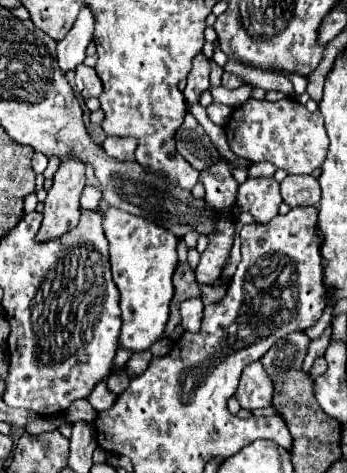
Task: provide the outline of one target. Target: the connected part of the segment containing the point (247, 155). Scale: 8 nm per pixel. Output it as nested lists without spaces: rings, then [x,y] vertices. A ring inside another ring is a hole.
[[[250,98],[233,110],[231,120],[225,128],[229,148],[249,162],[271,162],[275,168],[287,170],[287,174],[311,174],[319,168],[327,156],[327,132],[323,126],[321,112],[309,112],[305,106],[292,98],[277,102]]]

